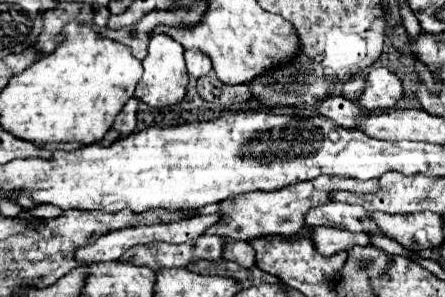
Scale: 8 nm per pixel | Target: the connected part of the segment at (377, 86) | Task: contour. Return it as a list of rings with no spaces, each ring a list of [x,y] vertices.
[[[385,67],[371,69],[367,75],[365,93],[359,97],[359,105],[367,111],[389,109],[403,99],[403,85],[395,73]]]

